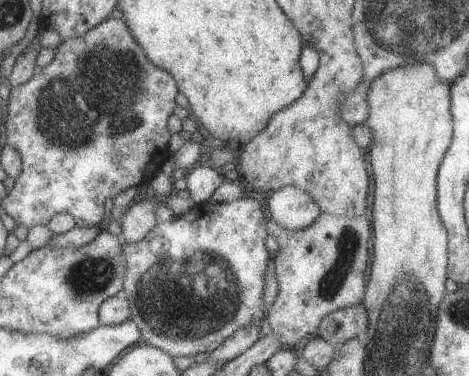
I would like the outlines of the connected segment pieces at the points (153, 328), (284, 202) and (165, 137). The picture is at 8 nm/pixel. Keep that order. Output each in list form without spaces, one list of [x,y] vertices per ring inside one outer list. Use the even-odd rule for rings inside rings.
[[[255,198],[214,204],[207,201],[183,216],[175,216],[171,222],[160,222],[142,241],[126,242],[124,290],[132,310],[131,319],[140,326],[144,342],[169,352],[172,357],[209,354],[237,334],[237,330],[251,324],[261,326],[263,319],[268,320],[265,278],[269,262],[274,259],[267,246],[269,221],[261,202]]]
[[[286,186],[273,193],[268,200],[268,207],[275,222],[289,230],[303,230],[313,226],[323,214],[319,202],[315,202],[311,194],[297,186]]]
[[[109,17],[105,22],[95,26],[91,32],[81,36],[81,38],[62,40],[53,60],[46,67],[38,70],[29,82],[12,87],[9,94],[9,105],[5,114],[5,144],[11,144],[21,154],[23,158],[23,172],[15,179],[14,188],[2,199],[1,207],[5,210],[5,213],[13,218],[16,224],[25,224],[29,228],[49,224],[51,218],[55,214],[59,214],[59,212],[66,212],[74,217],[75,220],[87,222],[87,225],[103,226],[105,202],[109,198],[119,196],[121,192],[125,192],[131,186],[145,185],[145,182],[157,171],[160,171],[162,164],[173,155],[170,147],[172,133],[169,130],[169,118],[171,118],[175,108],[177,108],[175,98],[177,98],[179,91],[180,88],[177,80],[169,72],[165,72],[163,68],[155,66],[149,60],[149,56],[145,54],[143,46],[137,42],[131,27],[127,26],[127,22],[123,18],[113,19]]]

